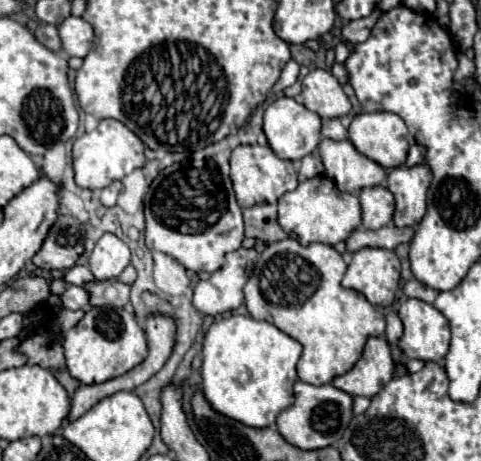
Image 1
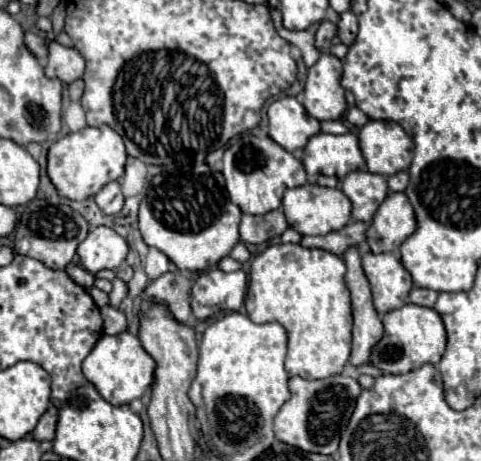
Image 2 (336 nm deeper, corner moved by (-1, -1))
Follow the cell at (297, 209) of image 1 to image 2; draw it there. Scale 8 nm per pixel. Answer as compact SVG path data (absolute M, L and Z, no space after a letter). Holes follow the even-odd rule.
M310 183L296 189L288 189L282 197L282 209L290 227L302 235L326 235L330 231L338 231L346 227L352 217L352 203L338 187L330 189L322 185L310 185Z

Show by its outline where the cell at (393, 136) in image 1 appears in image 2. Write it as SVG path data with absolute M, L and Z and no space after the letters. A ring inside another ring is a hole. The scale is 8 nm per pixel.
M368 121L358 141L370 173L394 175L408 169L412 161L412 139L394 121Z

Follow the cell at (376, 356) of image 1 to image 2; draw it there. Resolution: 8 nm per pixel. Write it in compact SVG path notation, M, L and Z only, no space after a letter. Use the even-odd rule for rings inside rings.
M348 249L344 255L348 273L346 283L352 295L352 315L354 315L354 329L352 329L352 367L368 365L372 347L384 337L384 325L372 305L370 283L360 265L360 251Z

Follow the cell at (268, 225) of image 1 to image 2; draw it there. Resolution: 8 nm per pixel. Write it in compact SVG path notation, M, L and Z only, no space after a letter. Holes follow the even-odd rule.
M282 209L264 213L264 215L242 215L240 221L240 239L252 245L264 245L274 237L282 237L288 229L288 221Z

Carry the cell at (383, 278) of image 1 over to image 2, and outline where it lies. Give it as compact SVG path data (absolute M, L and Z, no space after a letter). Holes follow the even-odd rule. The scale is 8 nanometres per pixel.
M364 253L362 267L372 287L374 307L380 315L408 303L412 277L392 253Z

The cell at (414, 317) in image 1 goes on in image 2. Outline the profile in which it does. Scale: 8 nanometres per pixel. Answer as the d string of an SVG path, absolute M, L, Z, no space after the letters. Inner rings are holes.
M408 303L384 317L384 337L372 349L372 365L384 373L408 373L426 363L438 363L446 351L446 331L440 315L430 307Z

